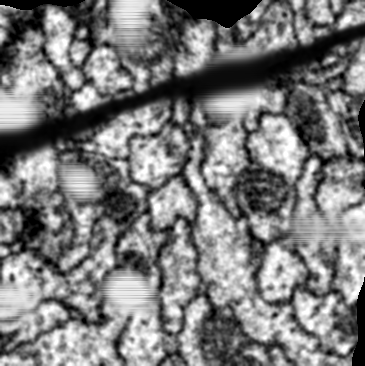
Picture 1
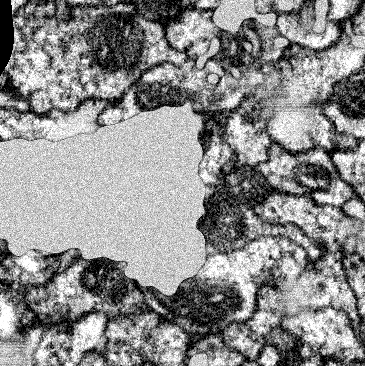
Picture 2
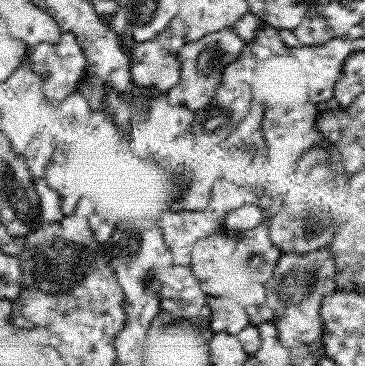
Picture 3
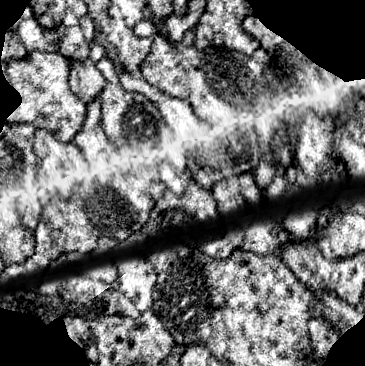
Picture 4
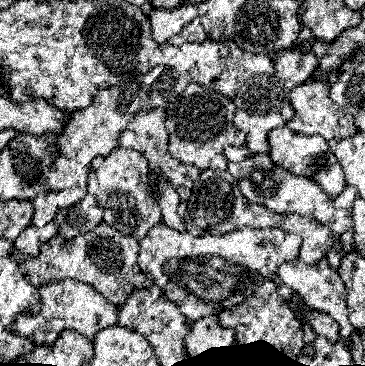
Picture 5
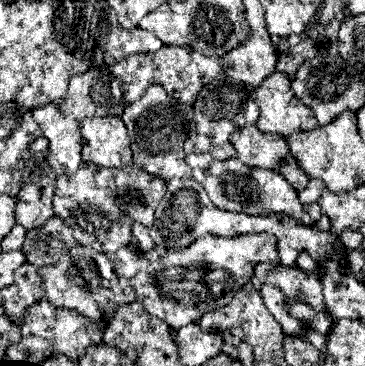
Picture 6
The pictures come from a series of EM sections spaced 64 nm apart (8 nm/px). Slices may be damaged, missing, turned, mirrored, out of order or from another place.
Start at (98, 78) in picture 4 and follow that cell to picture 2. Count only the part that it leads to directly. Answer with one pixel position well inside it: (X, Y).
(354, 208)

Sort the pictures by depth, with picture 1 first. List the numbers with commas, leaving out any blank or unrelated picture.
1, 2, 3, 5, 6, 4

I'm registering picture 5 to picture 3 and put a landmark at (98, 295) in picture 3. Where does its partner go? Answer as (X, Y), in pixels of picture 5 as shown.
(87, 78)

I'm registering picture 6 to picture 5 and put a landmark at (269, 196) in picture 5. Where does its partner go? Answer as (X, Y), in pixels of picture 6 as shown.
(238, 198)

